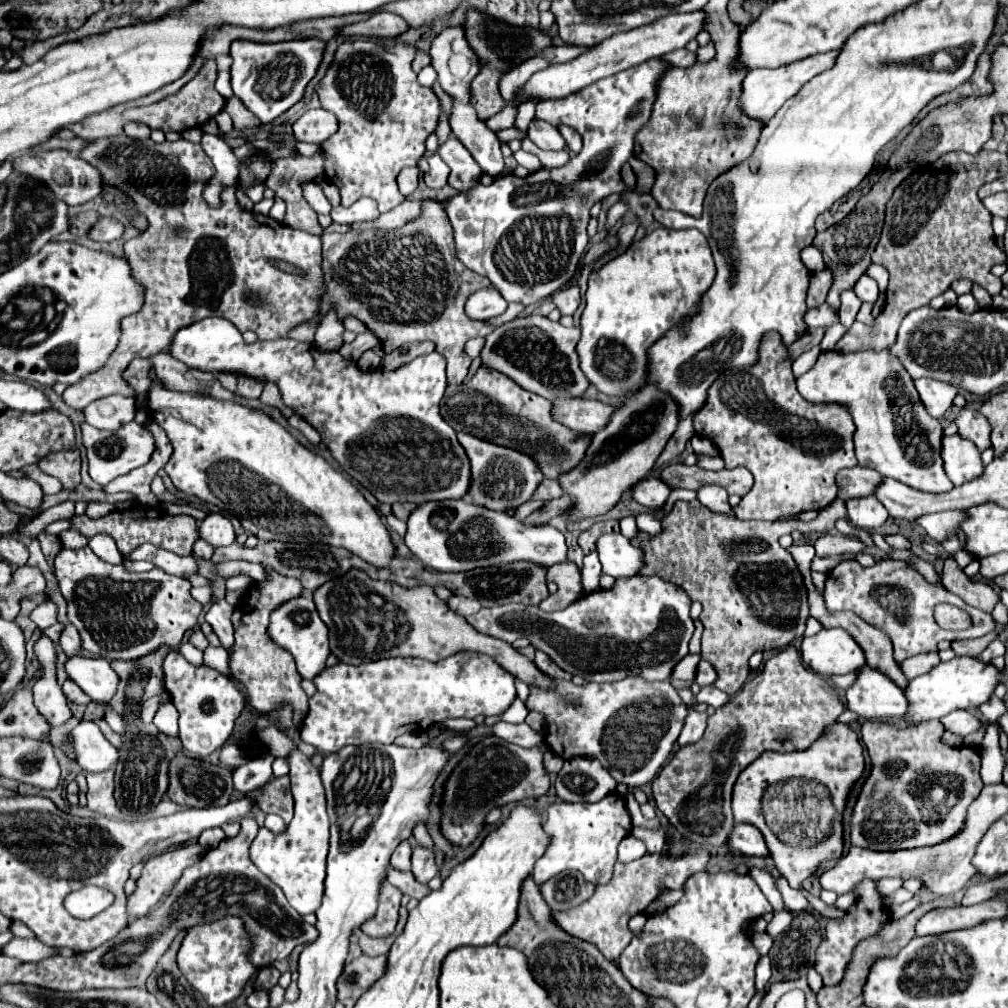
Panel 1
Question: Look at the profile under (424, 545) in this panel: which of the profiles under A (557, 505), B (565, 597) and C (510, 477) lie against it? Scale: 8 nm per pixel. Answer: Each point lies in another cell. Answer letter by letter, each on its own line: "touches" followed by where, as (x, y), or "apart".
A: touches (534, 525)
B: touches (558, 563)
C: touches (486, 507)

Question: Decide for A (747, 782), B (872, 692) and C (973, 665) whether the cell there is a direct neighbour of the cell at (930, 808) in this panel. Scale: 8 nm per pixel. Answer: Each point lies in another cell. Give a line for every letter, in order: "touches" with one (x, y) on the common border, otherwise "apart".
A: touches (861, 740)
B: touches (877, 720)
C: touches (924, 721)

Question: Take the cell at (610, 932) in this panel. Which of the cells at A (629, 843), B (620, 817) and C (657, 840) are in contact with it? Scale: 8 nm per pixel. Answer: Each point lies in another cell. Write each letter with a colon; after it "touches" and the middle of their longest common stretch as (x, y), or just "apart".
A: touches (631, 861)
B: touches (609, 878)
C: touches (653, 853)

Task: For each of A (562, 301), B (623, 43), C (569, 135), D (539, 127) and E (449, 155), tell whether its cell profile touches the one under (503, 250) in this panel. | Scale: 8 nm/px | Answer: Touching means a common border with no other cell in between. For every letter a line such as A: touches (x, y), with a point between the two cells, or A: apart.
A: touches (555, 290)
B: touches (598, 80)
C: touches (577, 133)
D: touches (546, 121)
E: touches (470, 189)

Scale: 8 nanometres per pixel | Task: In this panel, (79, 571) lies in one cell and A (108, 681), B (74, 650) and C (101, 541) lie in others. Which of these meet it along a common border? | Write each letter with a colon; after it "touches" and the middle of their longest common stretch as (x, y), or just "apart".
A: touches (97, 656)
B: touches (79, 635)
C: touches (102, 559)

